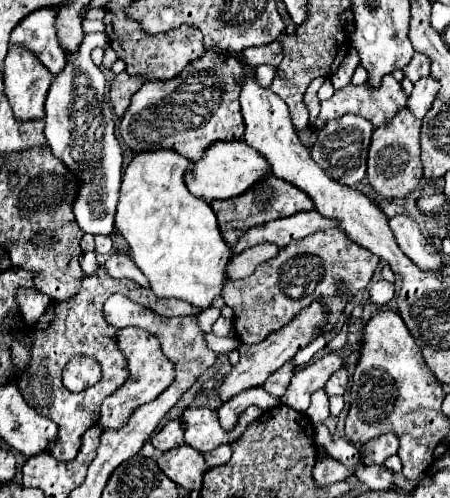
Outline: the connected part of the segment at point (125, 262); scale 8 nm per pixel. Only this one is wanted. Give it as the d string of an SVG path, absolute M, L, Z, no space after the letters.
M120 251L110 253L108 261L104 263L104 269L106 269L106 273L108 273L112 279L122 279L122 277L126 277L126 279L132 279L132 281L140 283L142 287L148 287L146 277L142 275L142 271L134 265L134 261L132 261L126 253L120 253Z

